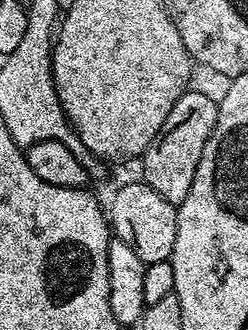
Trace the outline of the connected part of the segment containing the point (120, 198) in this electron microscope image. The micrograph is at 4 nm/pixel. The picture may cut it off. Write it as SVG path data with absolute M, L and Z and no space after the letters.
M145 183L139 185L123 185L115 193L109 205L109 225L114 236L133 247L137 259L148 266L153 263L170 261L173 251L173 239L177 239L176 206L170 205L157 191L153 191Z

